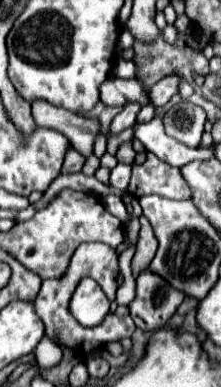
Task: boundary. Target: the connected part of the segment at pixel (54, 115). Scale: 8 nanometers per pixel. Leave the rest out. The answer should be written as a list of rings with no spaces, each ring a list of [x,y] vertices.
[[[44,101],[32,107],[32,115],[38,127],[60,131],[68,137],[70,145],[78,149],[78,153],[84,153],[84,157],[92,155],[94,141],[100,135],[100,121],[82,117],[78,113],[68,113],[64,109],[56,109],[54,105],[44,105]]]

